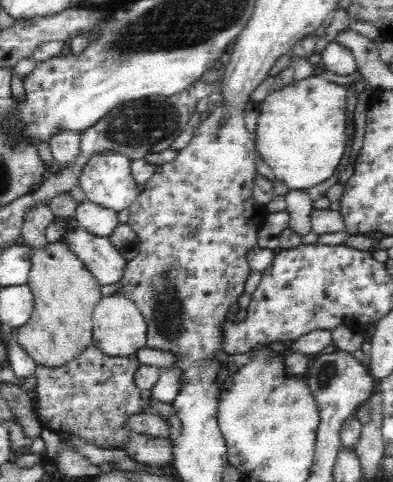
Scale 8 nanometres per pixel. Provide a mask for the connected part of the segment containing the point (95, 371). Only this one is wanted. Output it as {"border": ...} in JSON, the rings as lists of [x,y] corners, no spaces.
{"border":[[[93,343],[60,367],[37,364],[33,378],[39,422],[55,433],[69,434],[98,447],[114,448],[128,433],[120,429],[121,424],[133,413],[143,412],[147,404],[134,381],[141,366],[136,355],[106,356]]]}

